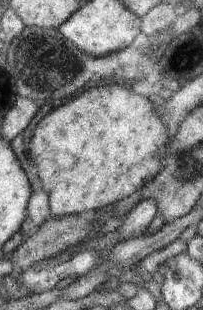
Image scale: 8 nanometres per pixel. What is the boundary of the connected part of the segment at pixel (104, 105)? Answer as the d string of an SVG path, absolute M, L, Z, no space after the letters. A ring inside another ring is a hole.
M111 82L86 89L78 97L46 113L32 131L28 151L37 167L42 190L47 193L50 215L62 217L100 210L136 193L158 175L168 142L166 127L147 96L134 93L126 83Z

